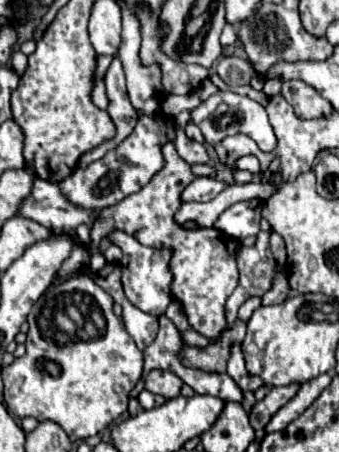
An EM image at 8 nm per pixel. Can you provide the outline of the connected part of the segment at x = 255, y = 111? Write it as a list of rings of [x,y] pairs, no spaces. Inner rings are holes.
[[[218,91],[212,97],[208,97],[206,101],[202,101],[190,115],[210,145],[216,145],[218,141],[222,141],[228,135],[244,133],[244,135],[252,137],[258,143],[258,147],[266,153],[274,151],[274,147],[276,147],[276,135],[268,123],[266,109],[246,95],[238,95],[238,93],[230,93],[230,91]]]

